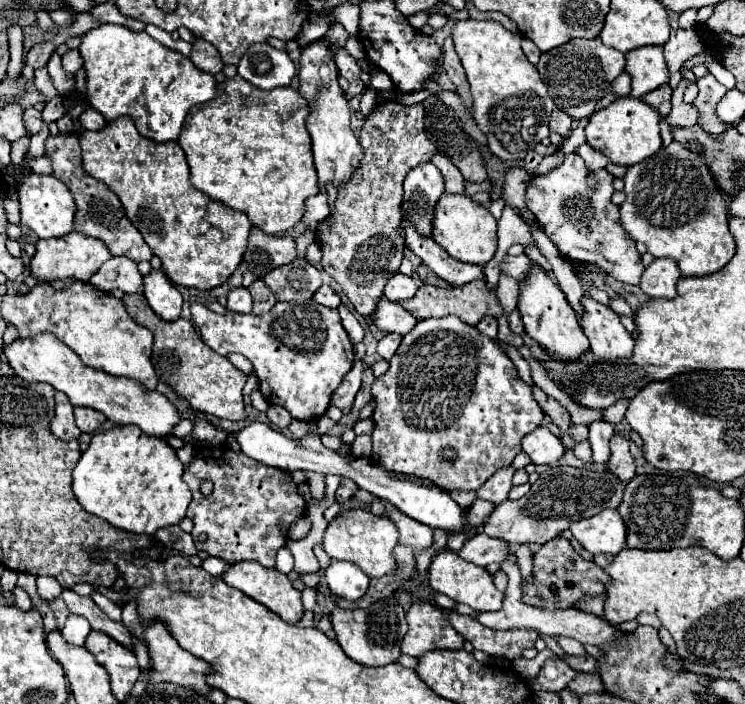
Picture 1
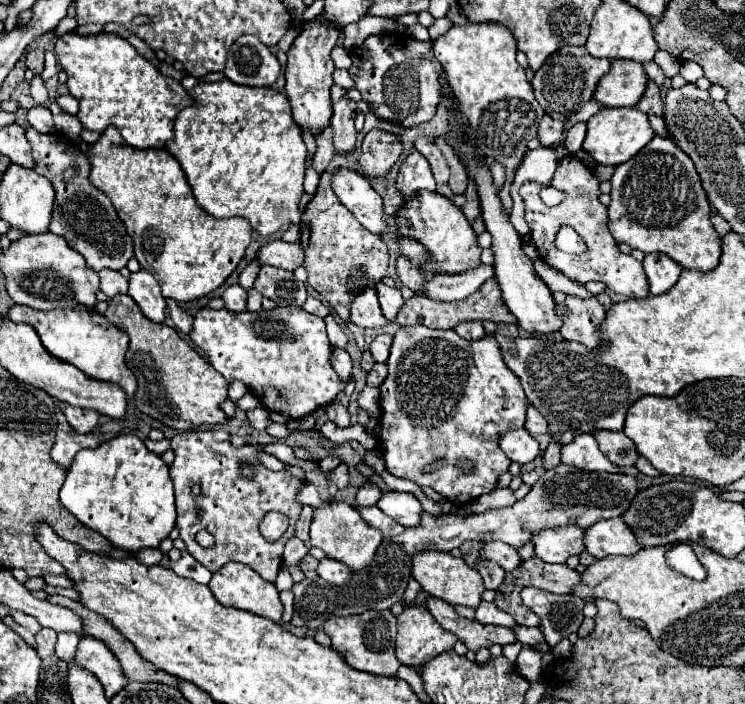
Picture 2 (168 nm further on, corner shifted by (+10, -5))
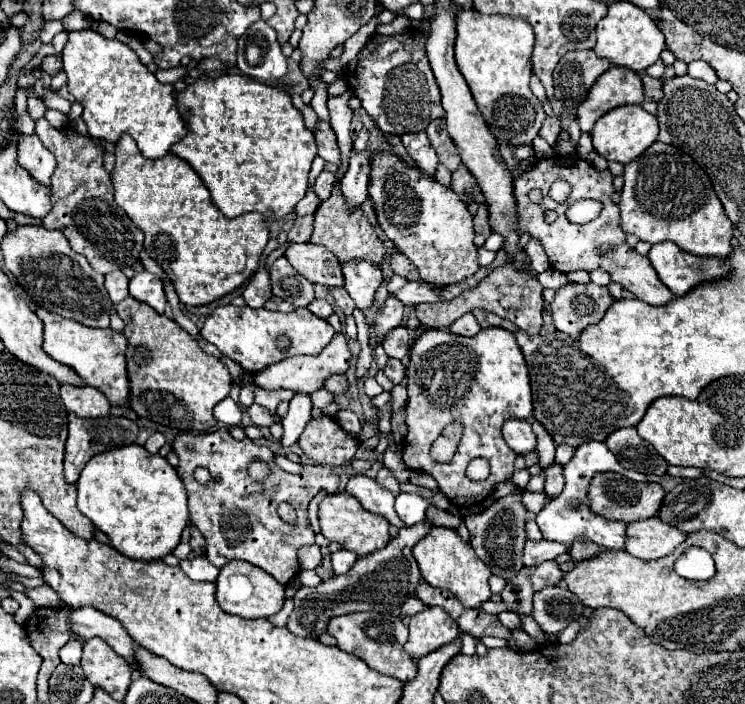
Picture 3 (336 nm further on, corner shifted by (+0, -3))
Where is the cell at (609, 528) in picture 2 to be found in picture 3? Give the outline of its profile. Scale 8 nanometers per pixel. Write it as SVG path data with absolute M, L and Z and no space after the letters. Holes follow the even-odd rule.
M659 518L631 522L627 526L627 552L641 560L659 560L669 556L681 542L685 542L687 532L661 522Z

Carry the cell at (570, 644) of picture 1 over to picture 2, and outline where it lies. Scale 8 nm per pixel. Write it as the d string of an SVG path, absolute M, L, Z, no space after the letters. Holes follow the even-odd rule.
M517 626L515 628L515 634L517 634L517 640L525 646L537 646L537 644L545 644L545 636L541 632L541 628L523 628L523 626Z

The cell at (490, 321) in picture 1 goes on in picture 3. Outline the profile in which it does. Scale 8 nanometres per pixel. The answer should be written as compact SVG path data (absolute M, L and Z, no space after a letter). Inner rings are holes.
M463 314L461 318L457 318L457 320L449 326L449 330L451 330L453 334L459 334L459 336L475 336L481 328L479 328L479 324L477 324L477 320L475 320L473 314Z

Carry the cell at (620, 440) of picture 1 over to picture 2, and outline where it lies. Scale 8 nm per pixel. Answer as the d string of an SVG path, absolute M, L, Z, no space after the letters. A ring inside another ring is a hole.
M595 430L593 436L599 442L599 450L617 466L631 466L637 460L635 444L625 436L625 432L613 430Z

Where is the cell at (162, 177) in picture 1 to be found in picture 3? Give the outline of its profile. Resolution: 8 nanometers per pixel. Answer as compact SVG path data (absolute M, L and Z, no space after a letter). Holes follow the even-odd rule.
M121 136L115 150L115 168L111 180L115 186L115 202L125 210L125 214L143 230L145 252L169 274L175 284L181 304L187 308L211 304L233 290L241 288L257 270L259 258L269 240L269 228L261 214L243 214L239 218L225 218L219 208L211 202L209 190L197 176L197 172L173 152L163 158L145 158L131 136Z

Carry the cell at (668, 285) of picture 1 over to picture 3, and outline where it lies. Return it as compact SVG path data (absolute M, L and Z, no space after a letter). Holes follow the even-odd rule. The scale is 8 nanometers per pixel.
M673 242L653 244L647 258L657 270L661 282L675 294L685 296L695 286L721 280L729 274L727 258L695 256Z

